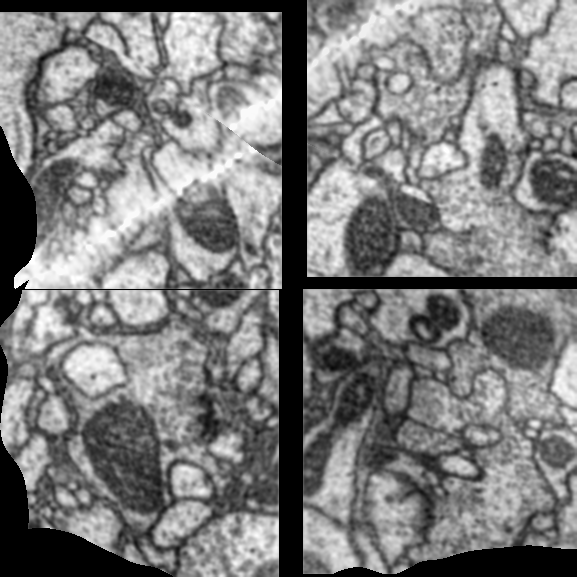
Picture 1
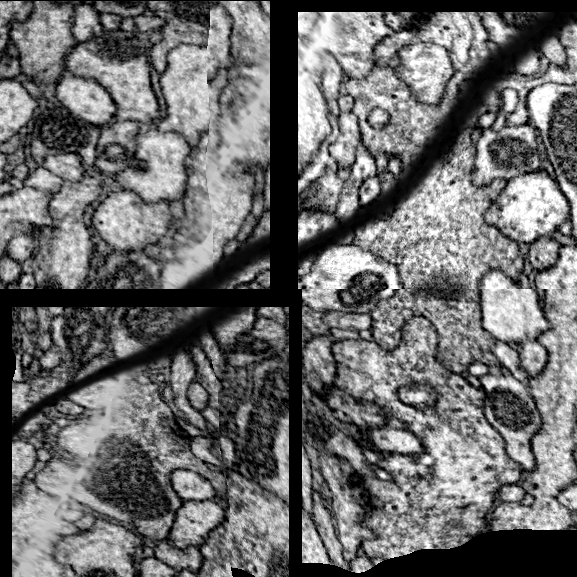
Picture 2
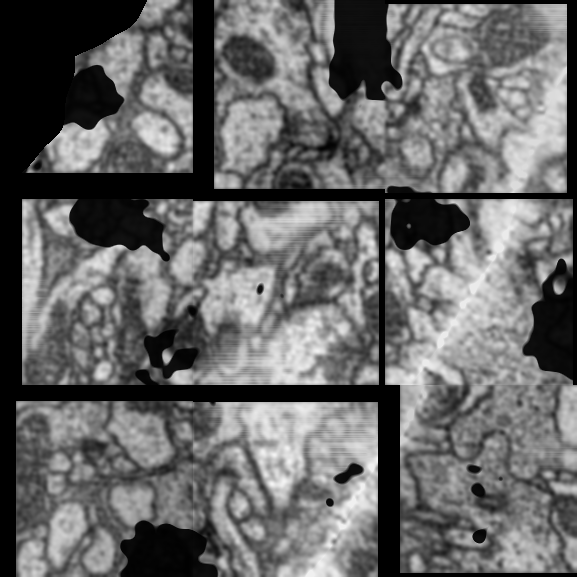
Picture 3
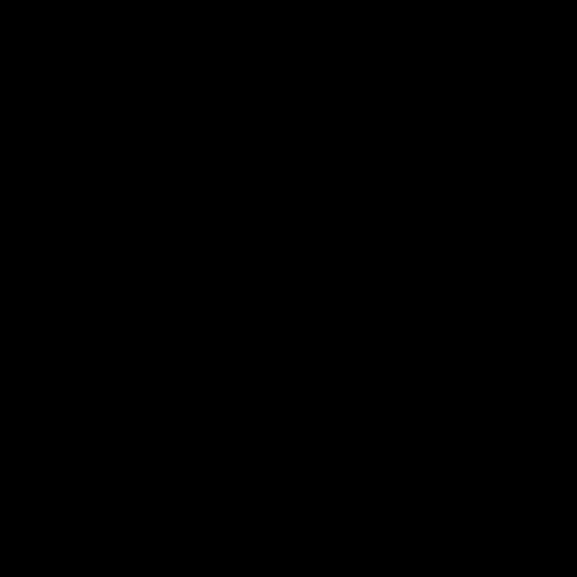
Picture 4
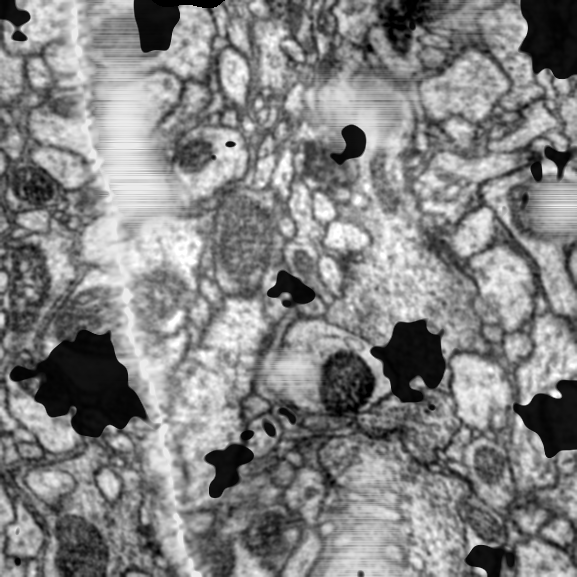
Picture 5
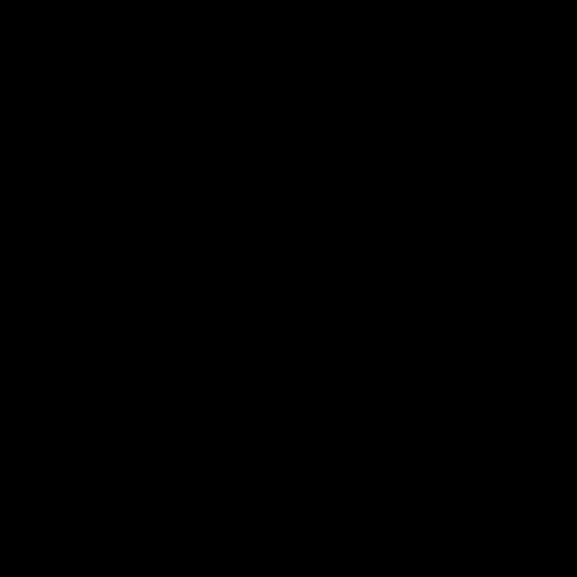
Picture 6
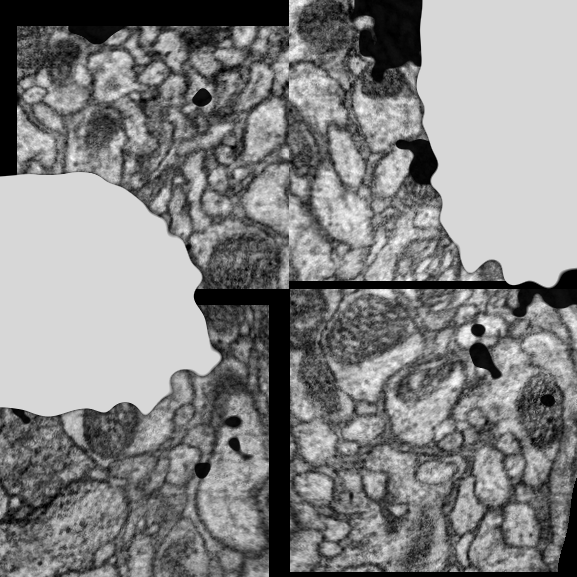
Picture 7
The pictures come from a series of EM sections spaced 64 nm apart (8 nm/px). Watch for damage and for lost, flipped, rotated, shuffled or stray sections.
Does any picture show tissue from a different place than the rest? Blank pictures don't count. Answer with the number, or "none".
none

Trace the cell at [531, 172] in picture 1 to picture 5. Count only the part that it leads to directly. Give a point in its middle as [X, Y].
[477, 231]

